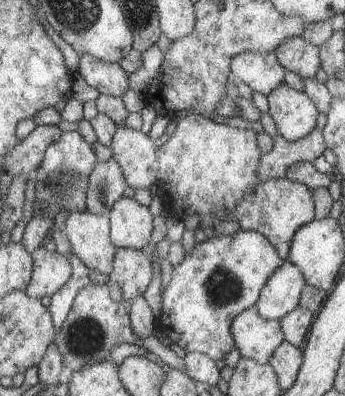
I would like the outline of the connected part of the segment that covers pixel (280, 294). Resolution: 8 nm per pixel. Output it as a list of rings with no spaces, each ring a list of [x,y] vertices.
[[[287,261],[265,284],[257,300],[256,308],[261,317],[269,320],[280,320],[288,315],[300,305],[300,296],[307,282],[303,271],[298,265],[293,265]]]

